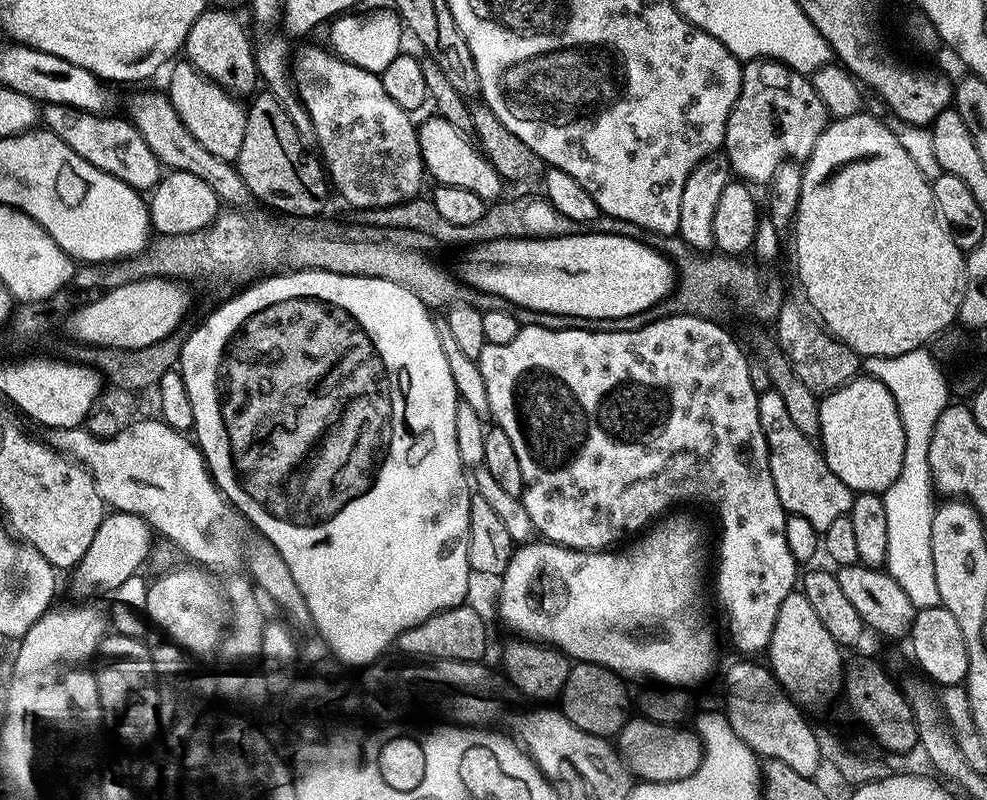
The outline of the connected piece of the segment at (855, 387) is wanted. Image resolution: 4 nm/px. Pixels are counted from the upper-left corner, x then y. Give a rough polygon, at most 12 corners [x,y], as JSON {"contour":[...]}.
{"contour":[[860,375],[827,397],[818,443],[860,498],[908,465],[898,394]]}

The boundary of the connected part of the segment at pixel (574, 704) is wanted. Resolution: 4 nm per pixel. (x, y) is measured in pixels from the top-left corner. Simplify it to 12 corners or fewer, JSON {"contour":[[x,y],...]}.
{"contour":[[601,664],[572,668],[562,715],[599,736],[623,737],[630,686]]}

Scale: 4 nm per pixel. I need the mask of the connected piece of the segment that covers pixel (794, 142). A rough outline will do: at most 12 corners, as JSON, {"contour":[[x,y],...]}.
{"contour":[[743,65],[729,135],[748,187],[768,194],[784,159],[809,157],[829,123],[801,71]]}

